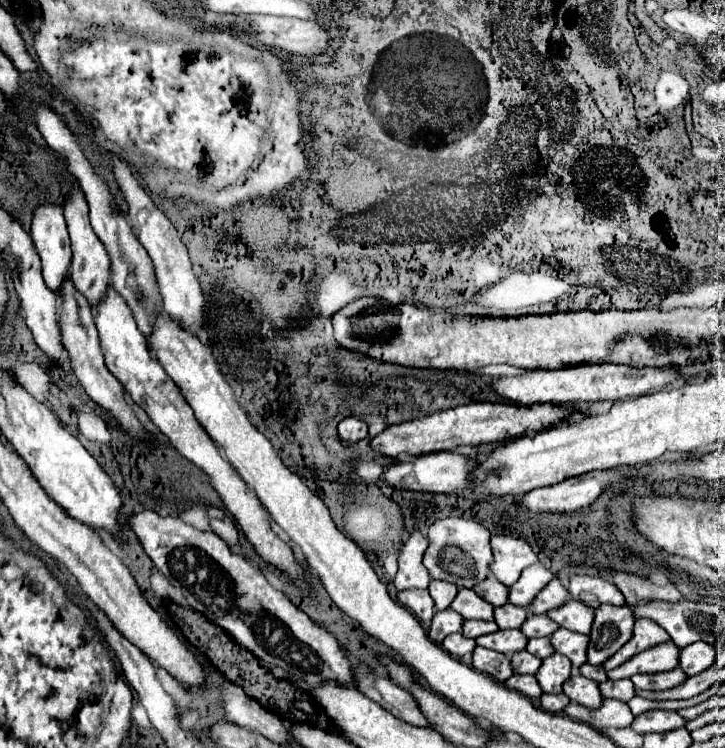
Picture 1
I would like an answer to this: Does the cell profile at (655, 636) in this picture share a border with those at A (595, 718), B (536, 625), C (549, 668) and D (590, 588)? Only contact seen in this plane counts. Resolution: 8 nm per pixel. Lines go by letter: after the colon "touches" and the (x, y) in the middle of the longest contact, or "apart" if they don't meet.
A: apart
B: apart
C: apart
D: apart

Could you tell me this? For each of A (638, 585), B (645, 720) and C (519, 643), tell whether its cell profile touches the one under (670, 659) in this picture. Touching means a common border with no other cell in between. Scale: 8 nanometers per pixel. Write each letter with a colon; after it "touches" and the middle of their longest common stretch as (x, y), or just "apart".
A: apart
B: apart
C: apart

